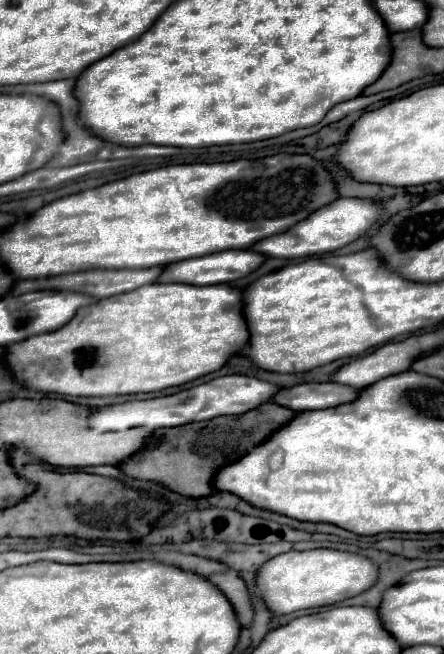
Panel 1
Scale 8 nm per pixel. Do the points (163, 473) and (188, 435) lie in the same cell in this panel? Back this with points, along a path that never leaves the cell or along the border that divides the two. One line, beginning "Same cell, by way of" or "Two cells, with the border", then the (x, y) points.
Same cell, by way of (181, 455)

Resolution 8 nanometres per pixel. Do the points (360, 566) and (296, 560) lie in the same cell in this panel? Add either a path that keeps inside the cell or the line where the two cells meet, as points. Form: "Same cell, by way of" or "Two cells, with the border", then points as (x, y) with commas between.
Same cell, by way of (315, 571)

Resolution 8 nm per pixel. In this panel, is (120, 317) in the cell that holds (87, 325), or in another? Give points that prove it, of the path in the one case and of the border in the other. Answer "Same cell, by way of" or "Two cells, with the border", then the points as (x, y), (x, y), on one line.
Same cell, by way of (118, 321)

